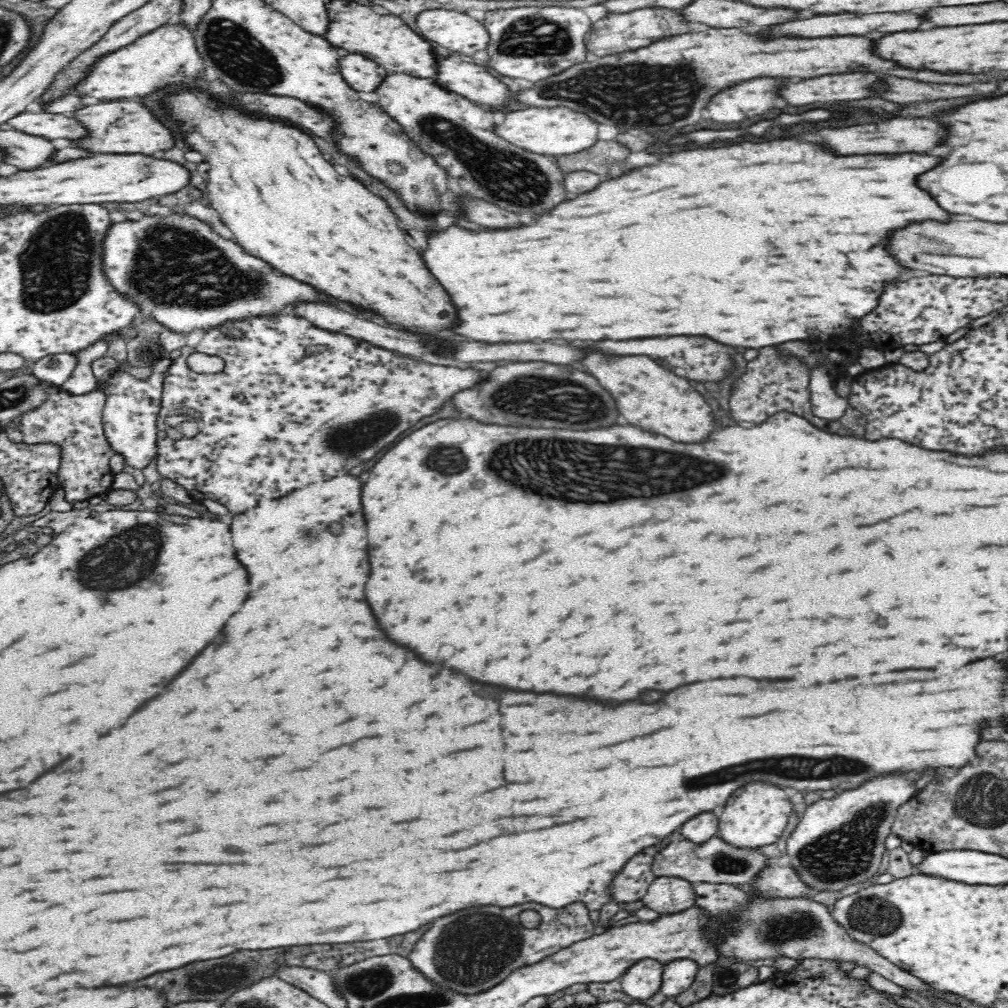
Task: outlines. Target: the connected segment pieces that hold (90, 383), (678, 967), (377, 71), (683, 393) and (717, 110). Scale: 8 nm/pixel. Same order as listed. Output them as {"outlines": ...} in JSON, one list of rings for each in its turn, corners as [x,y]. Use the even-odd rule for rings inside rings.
{"outlines":[[[[98,340],[94,344],[90,344],[86,350],[74,352],[76,358],[76,370],[72,372],[72,376],[62,384],[62,388],[74,396],[82,396],[82,394],[90,394],[98,380],[92,374],[92,364],[98,358],[104,358],[108,352],[108,344],[104,340]]],[[[676,960],[676,962],[664,964],[660,994],[666,996],[668,1000],[680,996],[694,984],[698,970],[700,970],[700,966],[692,960]]],[[[342,54],[340,72],[350,88],[362,92],[372,92],[386,78],[386,74],[390,74],[386,68],[362,54]]],[[[592,352],[586,356],[584,366],[590,368],[590,372],[606,390],[610,390],[620,414],[626,416],[630,424],[636,424],[648,432],[664,434],[684,444],[708,442],[710,434],[716,432],[712,408],[708,406],[708,402],[690,386],[688,380],[658,366],[648,356],[612,358]]],[[[756,78],[720,90],[720,94],[712,96],[706,104],[710,120],[730,124],[768,112],[776,98],[776,86],[780,84],[782,82],[772,78]]]]}

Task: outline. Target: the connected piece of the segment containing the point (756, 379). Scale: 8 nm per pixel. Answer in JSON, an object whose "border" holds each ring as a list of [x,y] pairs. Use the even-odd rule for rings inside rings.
{"border":[[[760,348],[758,356],[750,360],[744,368],[744,372],[734,380],[730,390],[730,412],[732,418],[738,422],[752,422],[762,424],[768,422],[770,416],[776,416],[778,412],[792,412],[796,416],[804,416],[812,426],[824,430],[824,432],[836,432],[840,428],[840,422],[828,422],[820,420],[812,414],[810,408],[810,370],[806,364],[792,362],[780,362],[774,348]]]}

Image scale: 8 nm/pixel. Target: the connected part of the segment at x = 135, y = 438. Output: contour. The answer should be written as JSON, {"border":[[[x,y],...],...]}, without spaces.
{"border":[[[162,358],[156,364],[152,364],[148,370],[150,374],[146,378],[136,378],[124,370],[116,370],[106,382],[104,382],[104,434],[108,444],[116,454],[122,454],[126,464],[132,468],[144,470],[158,452],[158,416],[160,416],[160,404],[162,404],[162,392],[164,392],[164,378],[174,364],[172,358]]]}

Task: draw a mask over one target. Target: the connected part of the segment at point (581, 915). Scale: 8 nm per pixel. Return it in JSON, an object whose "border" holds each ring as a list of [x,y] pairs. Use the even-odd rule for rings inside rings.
{"border":[[[536,902],[514,904],[512,908],[462,908],[460,912],[452,912],[432,922],[430,930],[424,932],[412,950],[410,962],[426,978],[460,994],[484,992],[496,984],[502,984],[502,980],[506,980],[516,968],[536,964],[580,940],[592,938],[598,930],[592,926],[588,914],[590,910],[584,902],[568,904],[568,908],[548,908]],[[522,910],[536,910],[542,916],[540,926],[532,930],[524,928],[520,924]]]}

